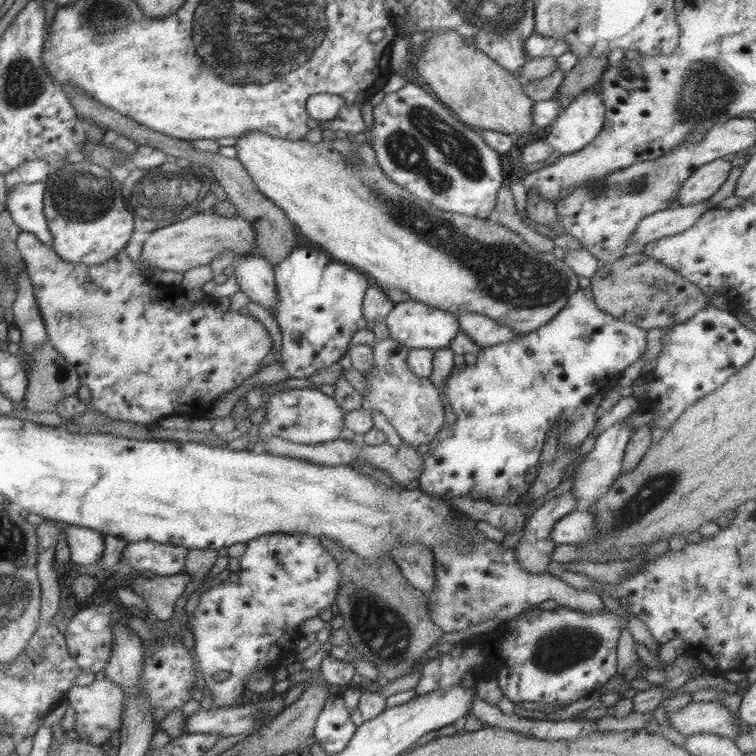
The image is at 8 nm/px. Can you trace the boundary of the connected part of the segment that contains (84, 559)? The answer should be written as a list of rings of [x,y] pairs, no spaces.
[[[69,525],[63,530],[70,560],[81,566],[95,566],[101,560],[104,536],[95,530]]]

